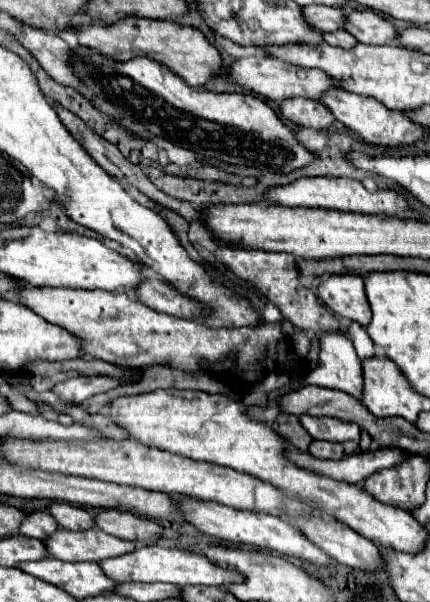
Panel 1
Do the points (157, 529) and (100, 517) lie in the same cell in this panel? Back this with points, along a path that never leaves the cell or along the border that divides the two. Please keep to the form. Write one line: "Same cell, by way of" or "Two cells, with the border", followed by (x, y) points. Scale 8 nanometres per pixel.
Same cell, by way of (129, 521)

